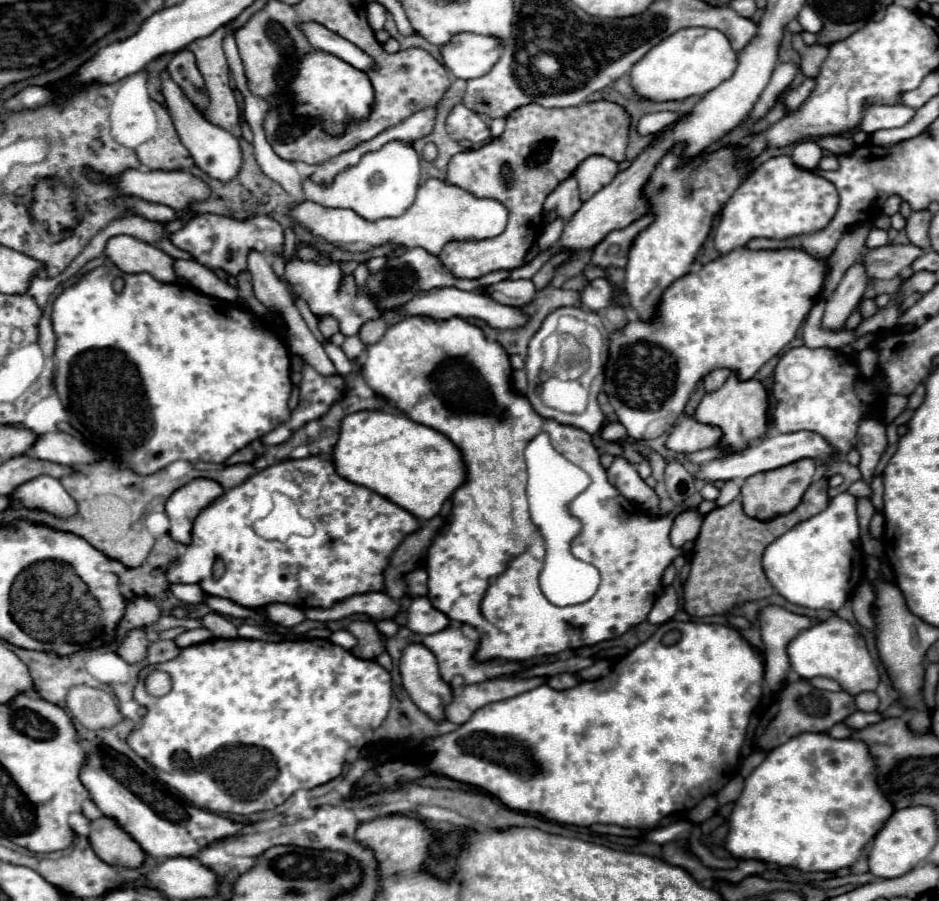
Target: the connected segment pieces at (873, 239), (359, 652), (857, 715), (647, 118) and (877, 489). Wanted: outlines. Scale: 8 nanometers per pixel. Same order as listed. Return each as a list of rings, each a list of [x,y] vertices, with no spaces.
[[[872,229],[870,231],[870,235],[868,235],[868,239],[866,239],[866,245],[870,247],[870,249],[876,249],[876,247],[882,247],[882,245],[886,245],[888,243],[888,233],[884,231],[884,229]]]
[[[350,621],[346,631],[350,631],[358,639],[358,645],[352,649],[352,653],[356,657],[376,659],[384,651],[384,641],[380,639],[380,633],[378,633],[374,623],[370,623],[370,621]]]
[[[854,711],[852,715],[848,715],[842,723],[848,725],[850,729],[864,729],[866,725],[878,723],[882,717],[878,713],[862,713],[862,711]]]
[[[662,111],[662,113],[650,113],[650,115],[644,115],[638,123],[638,133],[642,135],[648,135],[648,133],[658,133],[662,131],[664,127],[676,123],[680,117],[684,115],[678,115],[678,113],[670,113],[670,111]]]
[[[874,477],[872,483],[870,483],[870,487],[872,487],[872,495],[870,495],[870,499],[872,499],[876,511],[882,513],[882,477]]]

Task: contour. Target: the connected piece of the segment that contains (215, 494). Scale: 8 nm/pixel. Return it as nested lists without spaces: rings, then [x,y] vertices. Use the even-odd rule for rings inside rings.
[[[194,479],[182,489],[174,491],[166,501],[166,515],[170,517],[170,537],[184,545],[190,543],[194,517],[224,493],[220,483],[212,479]]]

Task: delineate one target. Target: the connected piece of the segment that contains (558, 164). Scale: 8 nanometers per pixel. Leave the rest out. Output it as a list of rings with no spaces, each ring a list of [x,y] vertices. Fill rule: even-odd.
[[[594,101],[566,109],[524,105],[514,113],[516,117],[508,117],[506,129],[500,137],[480,149],[458,153],[448,163],[446,183],[462,187],[474,197],[500,201],[508,209],[508,225],[498,237],[482,241],[450,241],[444,245],[440,259],[456,277],[478,279],[492,271],[512,271],[522,267],[526,263],[526,253],[544,229],[544,199],[590,155],[606,155],[618,163],[624,161],[630,115],[618,103]],[[508,163],[512,167],[510,183],[502,175],[502,169]]]

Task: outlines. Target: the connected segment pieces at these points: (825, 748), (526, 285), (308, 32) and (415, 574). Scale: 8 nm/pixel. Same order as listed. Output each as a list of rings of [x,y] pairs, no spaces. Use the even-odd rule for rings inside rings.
[[[800,733],[792,739],[788,739],[784,745],[772,749],[768,753],[768,757],[750,773],[750,777],[746,777],[744,783],[744,791],[738,797],[734,811],[730,815],[730,833],[726,837],[724,849],[728,849],[734,857],[738,859],[760,859],[760,861],[774,861],[776,865],[790,865],[796,867],[800,871],[838,871],[842,867],[852,865],[858,855],[862,853],[862,849],[866,847],[866,843],[874,837],[874,833],[878,833],[878,829],[882,829],[882,825],[886,823],[886,819],[890,817],[890,813],[894,811],[894,807],[890,805],[890,801],[886,801],[886,797],[882,797],[882,791],[876,785],[876,769],[874,769],[874,761],[868,755],[868,747],[862,741],[854,741],[854,739],[832,739],[824,733]]]
[[[520,279],[520,281],[500,281],[496,285],[490,285],[486,289],[486,293],[502,303],[502,305],[510,305],[510,307],[524,307],[528,303],[534,301],[536,297],[536,287],[530,279]]]
[[[306,21],[306,23],[300,23],[298,27],[312,47],[332,53],[332,55],[344,59],[346,63],[354,65],[356,69],[362,69],[362,71],[376,69],[376,61],[368,53],[364,53],[360,47],[356,47],[348,39],[336,35],[334,31],[326,29],[324,25],[320,25],[316,21]]]
[[[416,569],[416,571],[410,571],[408,575],[404,575],[404,581],[406,581],[406,587],[408,587],[408,593],[412,597],[420,597],[420,595],[426,595],[428,589],[426,589],[426,581],[428,581],[428,575],[424,569]]]

